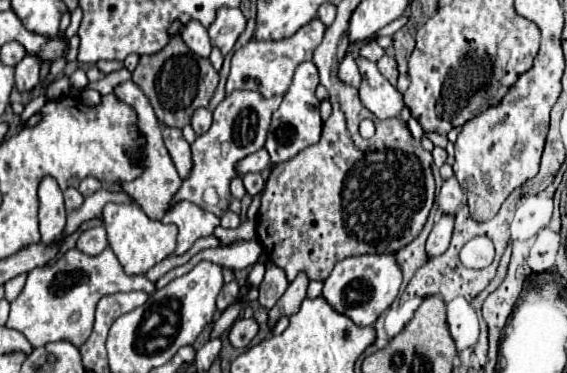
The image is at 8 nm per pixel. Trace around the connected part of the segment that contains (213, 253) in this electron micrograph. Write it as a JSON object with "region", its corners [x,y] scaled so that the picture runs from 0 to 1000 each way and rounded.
{"region":[[[418,643],[407,660],[393,660],[393,665],[365,665],[354,670],[351,681],[344,681],[330,708],[305,718],[302,729],[295,729],[284,751],[277,751],[277,772],[287,772],[291,761],[298,761],[305,745],[316,745],[330,729],[337,729],[344,718],[344,708],[351,708],[354,697],[369,697],[376,708],[386,708],[393,718],[407,718],[407,724],[429,724],[439,718],[453,702],[457,681],[460,681],[460,654],[453,643],[432,649],[432,643]]]}

